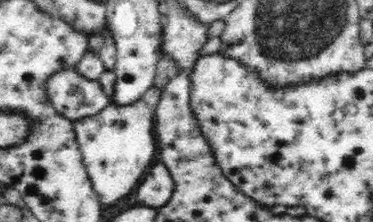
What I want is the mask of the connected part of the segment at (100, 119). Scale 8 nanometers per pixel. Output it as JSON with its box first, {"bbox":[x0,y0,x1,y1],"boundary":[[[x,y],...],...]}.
{"bbox":[74,88,159,206],"boundary":[[[149,88],[138,100],[128,104],[110,102],[98,114],[74,123],[84,164],[104,206],[114,204],[126,194],[131,199],[135,186],[154,158],[154,106],[159,91]]]}

